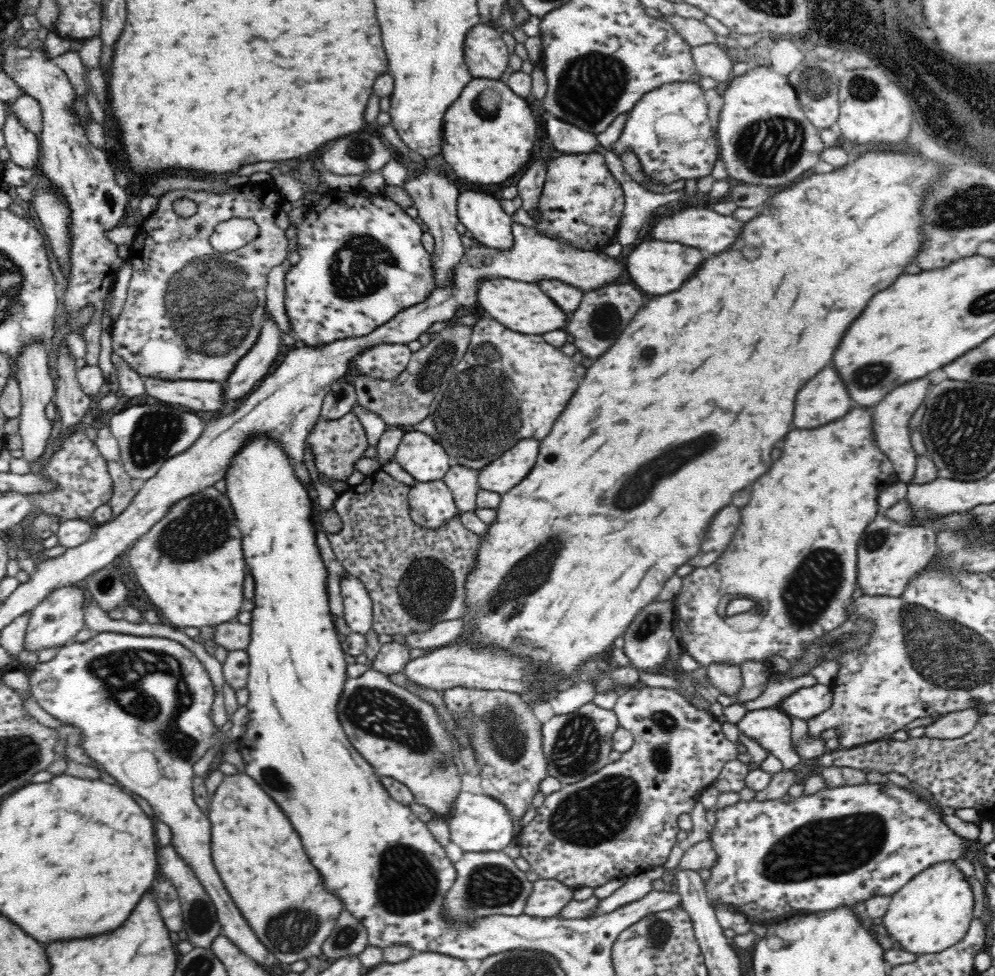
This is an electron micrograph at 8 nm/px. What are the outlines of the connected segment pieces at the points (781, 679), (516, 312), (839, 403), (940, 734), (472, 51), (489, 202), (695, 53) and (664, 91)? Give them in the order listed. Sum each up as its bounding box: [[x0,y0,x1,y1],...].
[[743,673,818,711],[478,278,568,335],[794,368,853,430],[923,710,977,740],[464,23,509,80],[457,191,512,249],[690,43,733,84],[614,82,721,185]]

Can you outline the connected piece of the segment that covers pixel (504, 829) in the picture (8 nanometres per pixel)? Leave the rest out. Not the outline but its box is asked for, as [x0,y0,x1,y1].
[447,792,516,851]

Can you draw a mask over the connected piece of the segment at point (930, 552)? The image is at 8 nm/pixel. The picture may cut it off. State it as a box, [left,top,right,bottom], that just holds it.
[857,512,936,597]

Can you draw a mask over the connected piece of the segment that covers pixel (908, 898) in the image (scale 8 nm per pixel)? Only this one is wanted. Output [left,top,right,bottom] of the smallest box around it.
[883,862,974,957]

